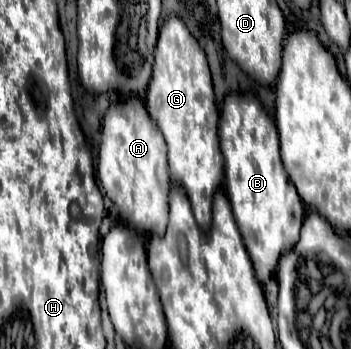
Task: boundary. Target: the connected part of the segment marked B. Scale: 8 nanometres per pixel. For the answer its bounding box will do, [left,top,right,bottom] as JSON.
[219,94,305,282]

